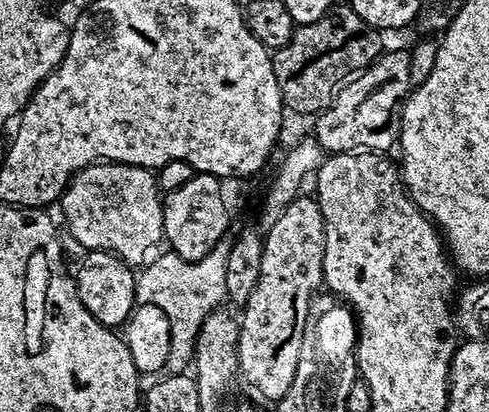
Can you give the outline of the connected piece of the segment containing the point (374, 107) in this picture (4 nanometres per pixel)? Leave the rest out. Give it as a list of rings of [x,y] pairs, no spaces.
[[[407,49],[381,53],[365,70],[347,79],[332,96],[332,103],[315,115],[314,135],[322,150],[328,154],[351,154],[353,152],[388,152],[397,145],[400,136],[400,109],[413,89],[410,80],[412,55]]]

